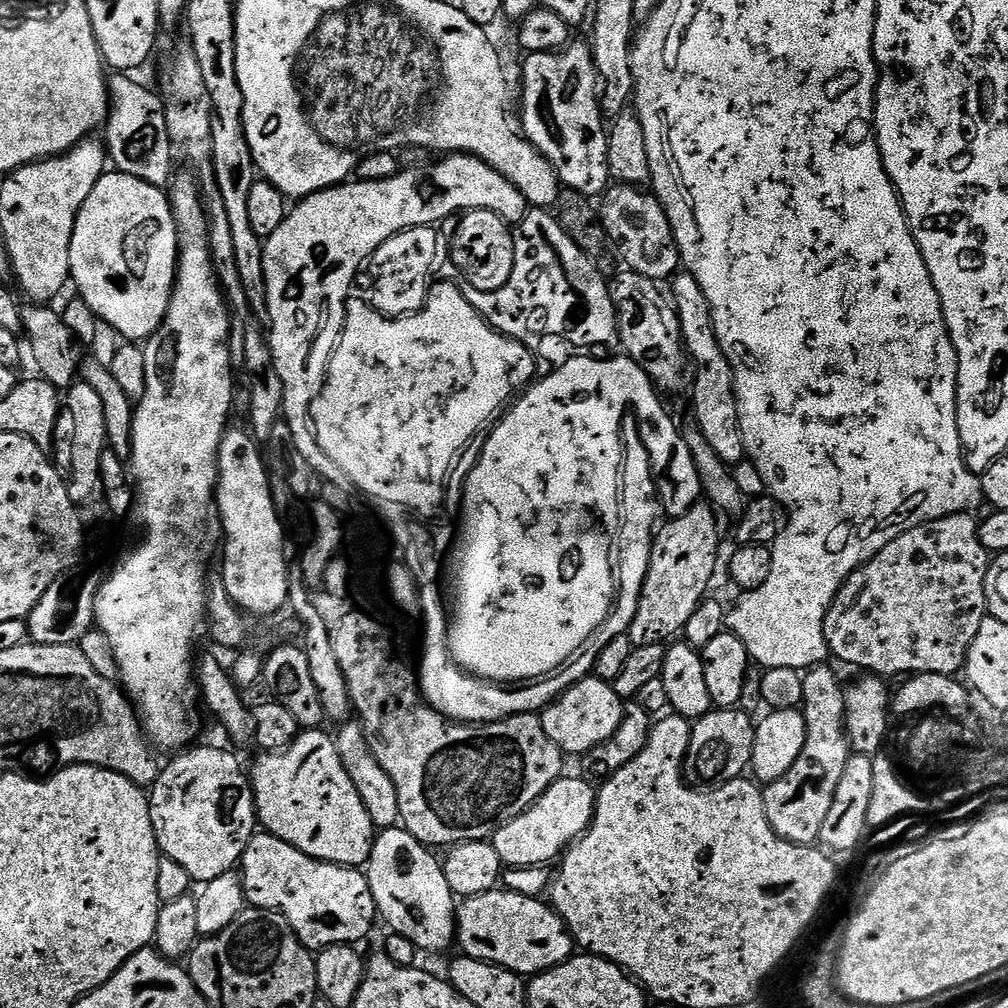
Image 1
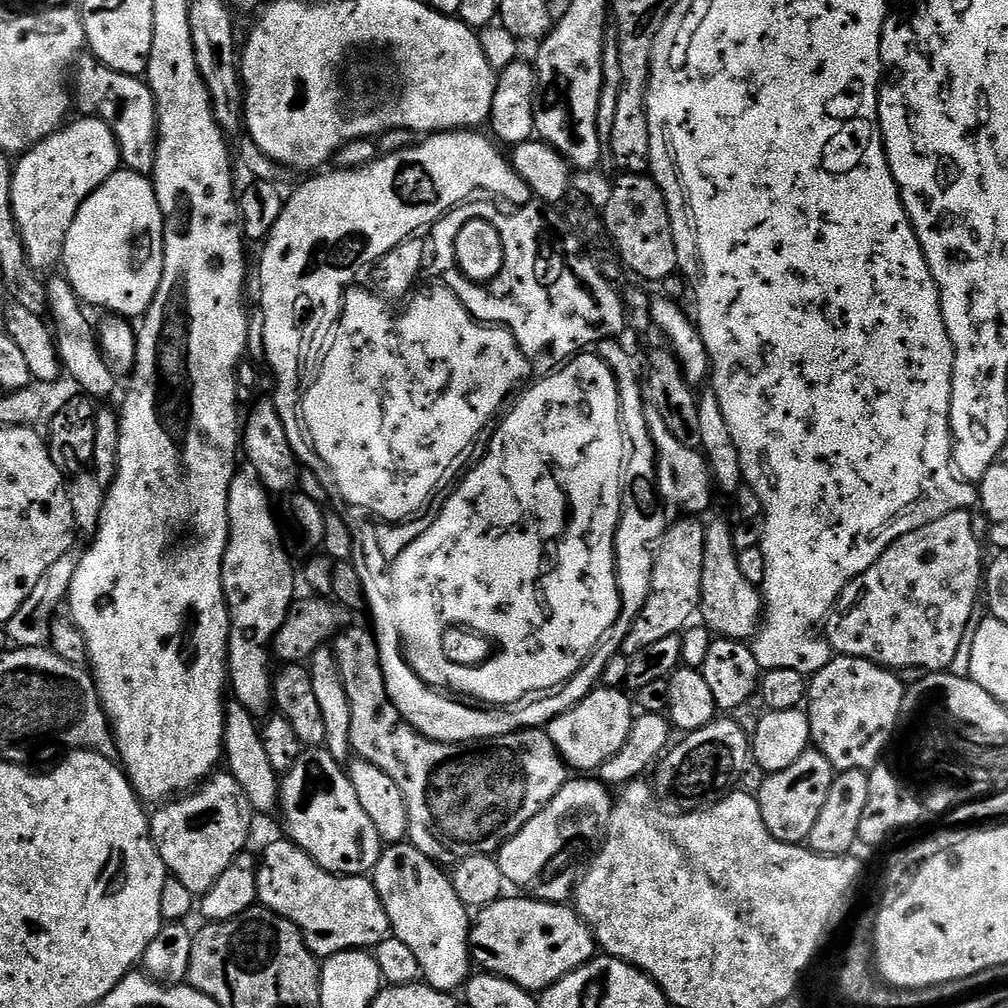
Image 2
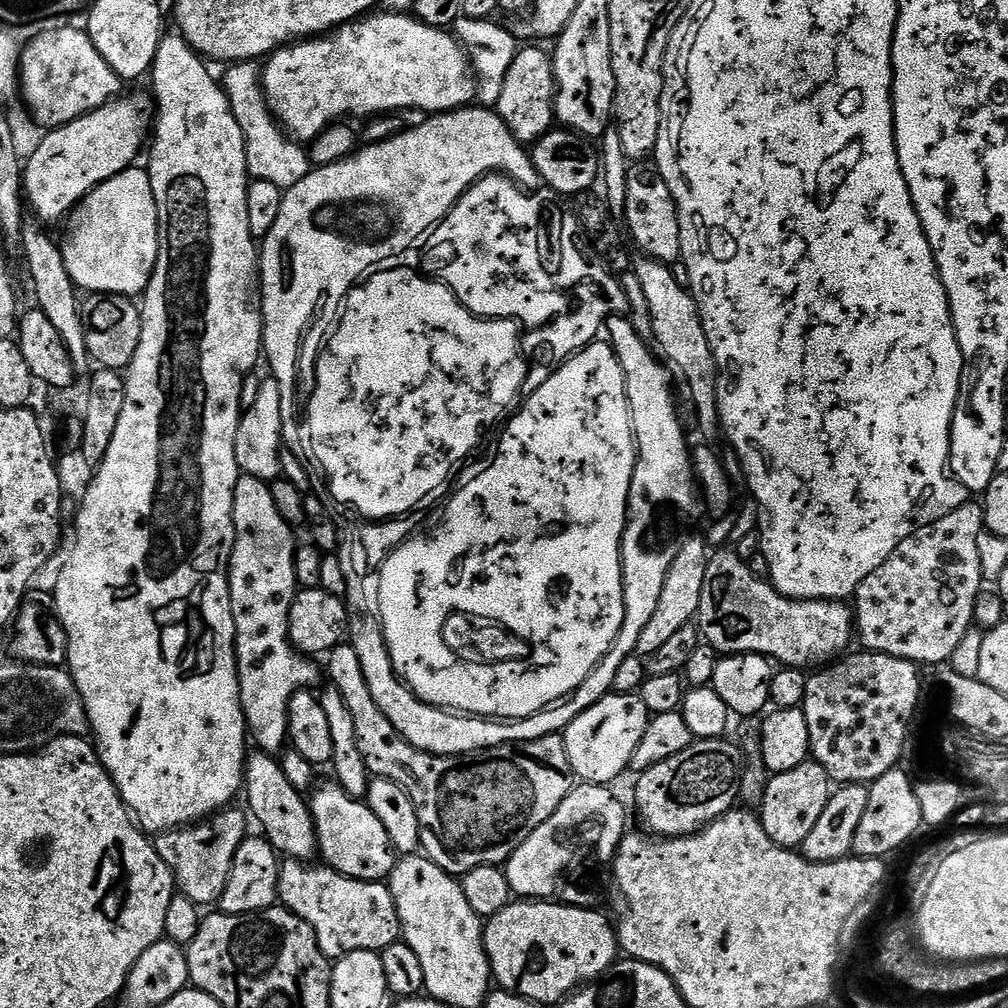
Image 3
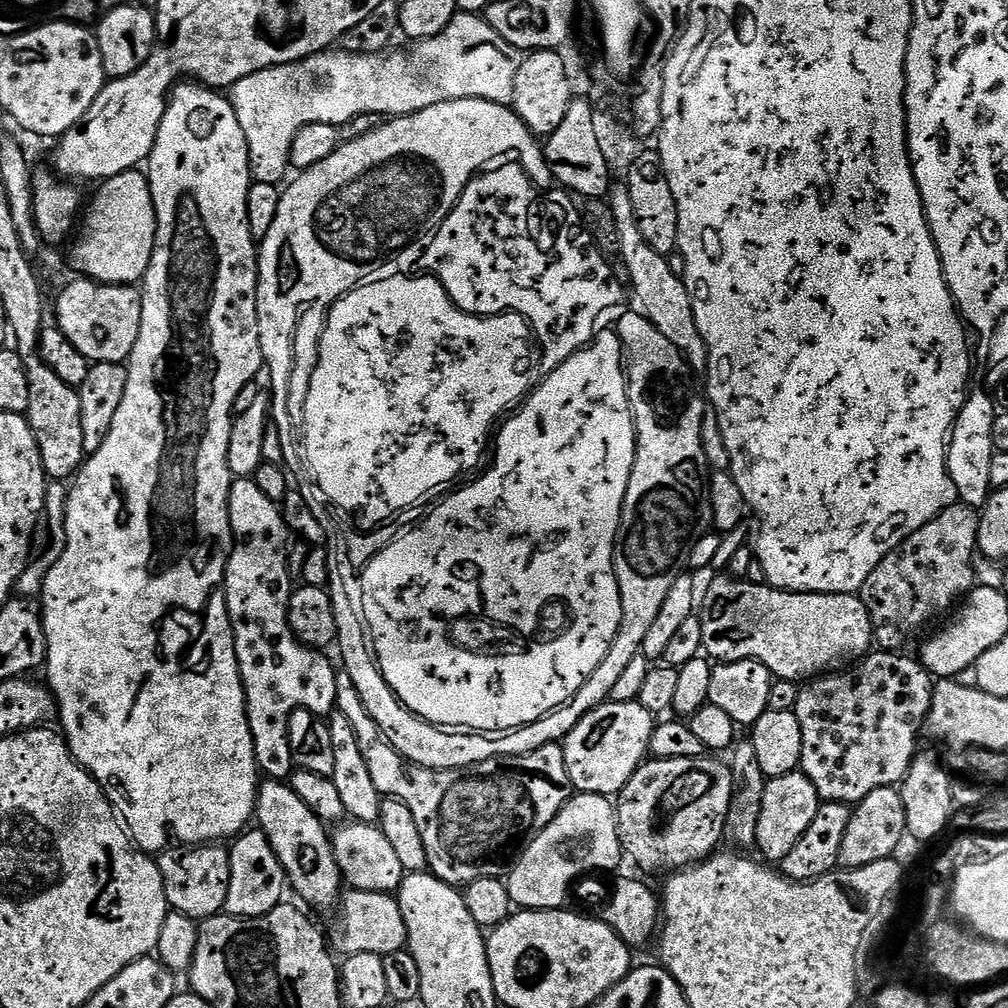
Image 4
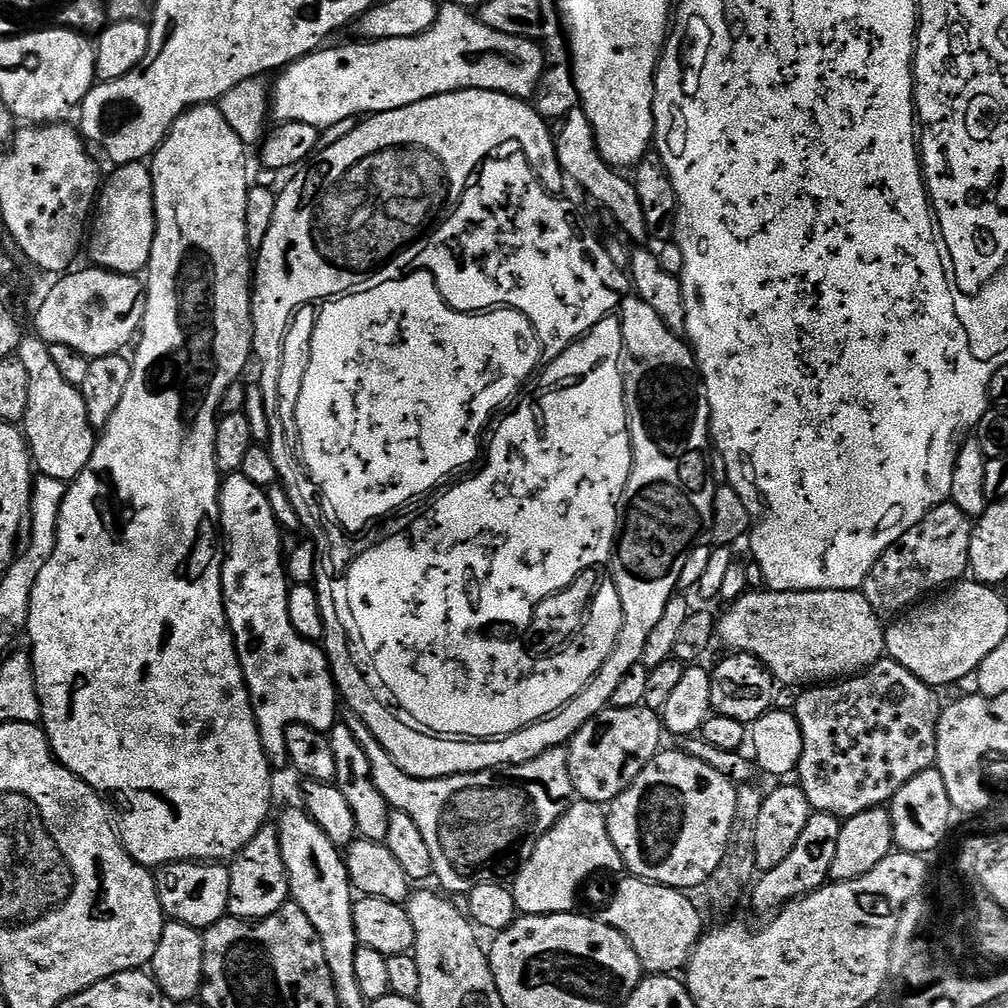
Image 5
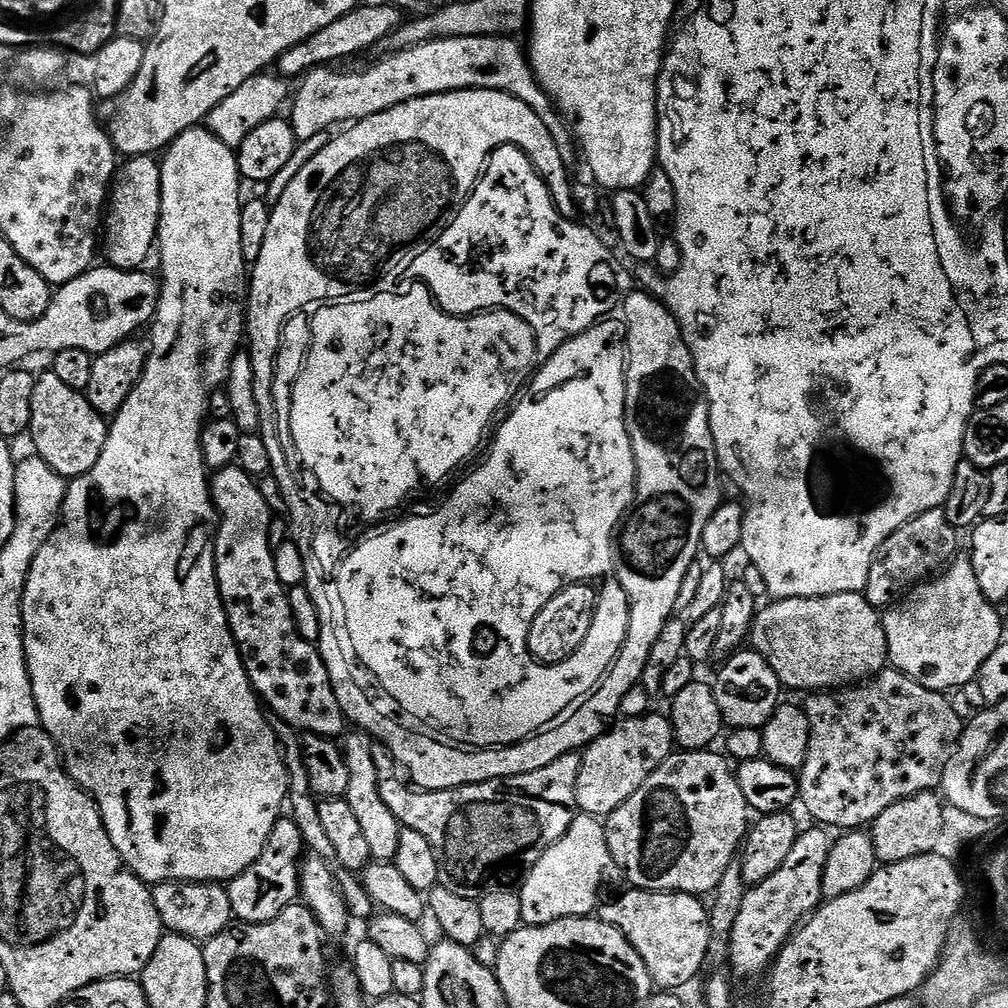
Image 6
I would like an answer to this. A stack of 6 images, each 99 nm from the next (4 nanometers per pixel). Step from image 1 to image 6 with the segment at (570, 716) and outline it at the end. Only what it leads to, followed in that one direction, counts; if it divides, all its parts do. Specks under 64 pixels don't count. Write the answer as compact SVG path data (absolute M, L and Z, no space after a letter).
M647 714L621 719L619 723L613 723L604 735L592 741L580 757L576 807L586 815L607 818L626 798L633 796L674 751L672 722L667 715Z

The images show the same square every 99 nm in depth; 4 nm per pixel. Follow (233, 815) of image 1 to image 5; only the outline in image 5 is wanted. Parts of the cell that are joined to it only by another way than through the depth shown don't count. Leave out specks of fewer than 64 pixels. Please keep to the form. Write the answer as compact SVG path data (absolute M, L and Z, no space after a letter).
M183 860L155 869L156 893L165 917L173 924L203 930L229 915L231 867L220 862Z

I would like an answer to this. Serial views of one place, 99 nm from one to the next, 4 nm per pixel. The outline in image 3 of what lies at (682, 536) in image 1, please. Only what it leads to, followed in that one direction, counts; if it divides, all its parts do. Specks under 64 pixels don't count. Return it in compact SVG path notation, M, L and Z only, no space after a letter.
M689 538L678 550L678 558L670 566L666 574L666 582L662 586L662 594L654 602L656 608L652 612L652 617L644 624L644 629L640 632L640 637L636 640L636 648L644 658L652 656L654 650L664 645L664 643L678 634L682 626L693 623L697 619L700 603L702 602L702 586L706 582L706 566L710 548L703 539Z

